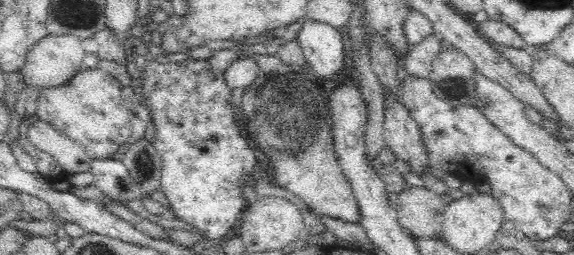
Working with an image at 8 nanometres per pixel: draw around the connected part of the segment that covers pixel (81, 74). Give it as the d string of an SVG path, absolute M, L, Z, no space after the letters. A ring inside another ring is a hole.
M82 68L67 83L40 90L34 116L20 124L16 139L16 142L35 160L39 174L54 182L62 167L49 154L39 151L27 140L30 123L35 120L46 121L56 127L81 146L92 160L109 158L123 151L132 134L132 114L127 111L128 107L120 94L121 87L119 80L103 73L99 68L90 70Z

